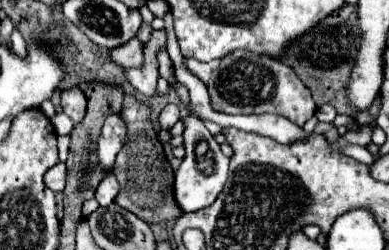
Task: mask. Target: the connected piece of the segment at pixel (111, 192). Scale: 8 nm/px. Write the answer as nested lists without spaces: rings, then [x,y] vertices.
[[[108,174],[102,182],[100,182],[100,186],[98,186],[98,190],[96,190],[96,200],[100,202],[100,206],[108,206],[110,202],[114,202],[114,198],[118,196],[118,192],[120,192],[120,188],[118,188],[118,180],[114,178],[114,174]]]

